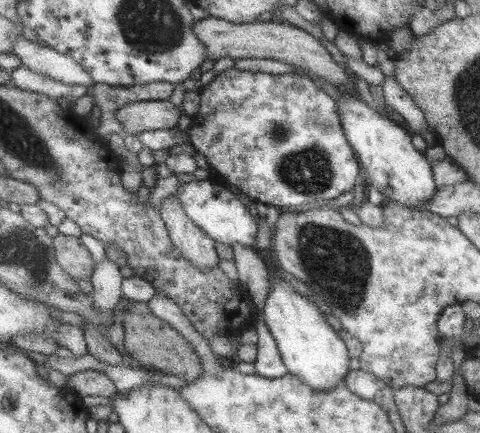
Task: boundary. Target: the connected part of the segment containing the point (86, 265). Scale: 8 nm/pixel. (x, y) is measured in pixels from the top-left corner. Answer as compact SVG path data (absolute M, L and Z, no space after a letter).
M58 233L52 238L56 262L75 280L89 280L94 261L79 238Z

